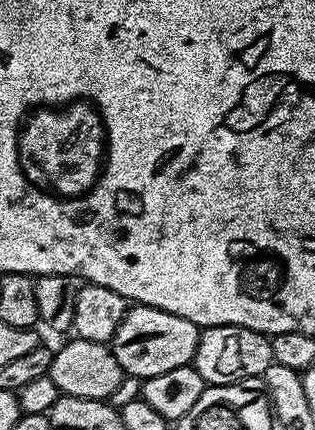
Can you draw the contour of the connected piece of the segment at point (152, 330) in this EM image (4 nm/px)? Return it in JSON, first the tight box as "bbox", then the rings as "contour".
{"bbox":[109,304,200,381],"contour":[[[135,304],[128,307],[125,318],[121,318],[121,326],[117,326],[117,334],[113,334],[109,347],[126,375],[137,376],[144,381],[157,374],[166,374],[169,370],[177,370],[177,366],[191,364],[195,359],[200,331],[199,325],[189,322],[177,314],[157,310],[153,306]]]}

